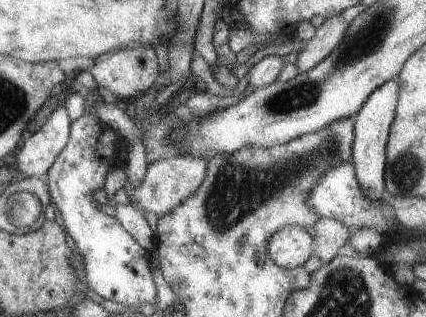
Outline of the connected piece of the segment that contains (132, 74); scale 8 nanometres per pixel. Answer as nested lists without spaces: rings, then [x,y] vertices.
[[[134,46],[109,52],[94,59],[94,64],[90,68],[90,75],[97,86],[102,86],[109,90],[112,95],[122,100],[122,103],[132,101],[136,97],[142,96],[144,90],[152,84],[158,73],[158,60],[153,46]]]

